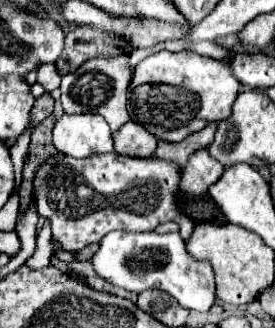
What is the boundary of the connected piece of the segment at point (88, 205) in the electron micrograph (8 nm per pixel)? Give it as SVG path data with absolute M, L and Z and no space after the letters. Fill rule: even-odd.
M116 152L110 154L94 154L82 160L58 160L52 156L44 160L32 180L32 200L36 204L36 214L42 220L50 220L52 238L62 246L62 250L76 254L88 244L100 242L112 230L126 230L126 232L150 232L158 224L174 220L180 224L180 234L186 238L190 236L194 222L178 210L176 192L180 184L180 166L172 160L164 160L158 156L150 158L130 158Z

